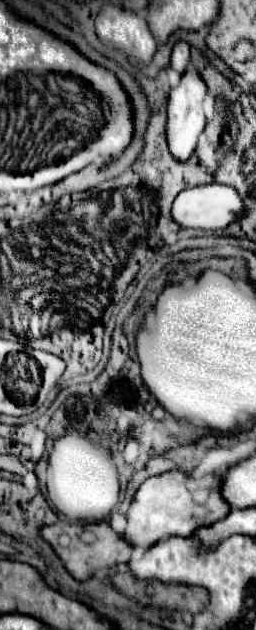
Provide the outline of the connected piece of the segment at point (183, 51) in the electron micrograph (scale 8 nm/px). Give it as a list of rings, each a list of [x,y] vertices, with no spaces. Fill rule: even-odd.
[[[178,40],[178,42],[174,44],[170,64],[172,64],[172,68],[174,68],[178,74],[182,74],[182,72],[188,68],[188,64],[190,64],[190,46],[188,46],[184,40]]]

